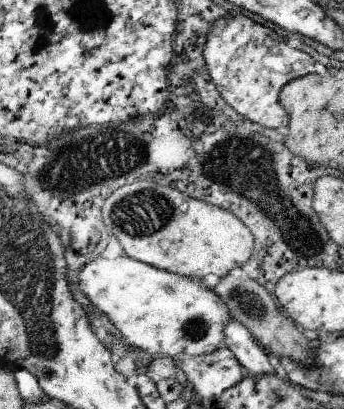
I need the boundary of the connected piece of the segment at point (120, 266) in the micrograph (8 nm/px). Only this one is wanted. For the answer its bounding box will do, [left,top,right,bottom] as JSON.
[81,255,232,357]

